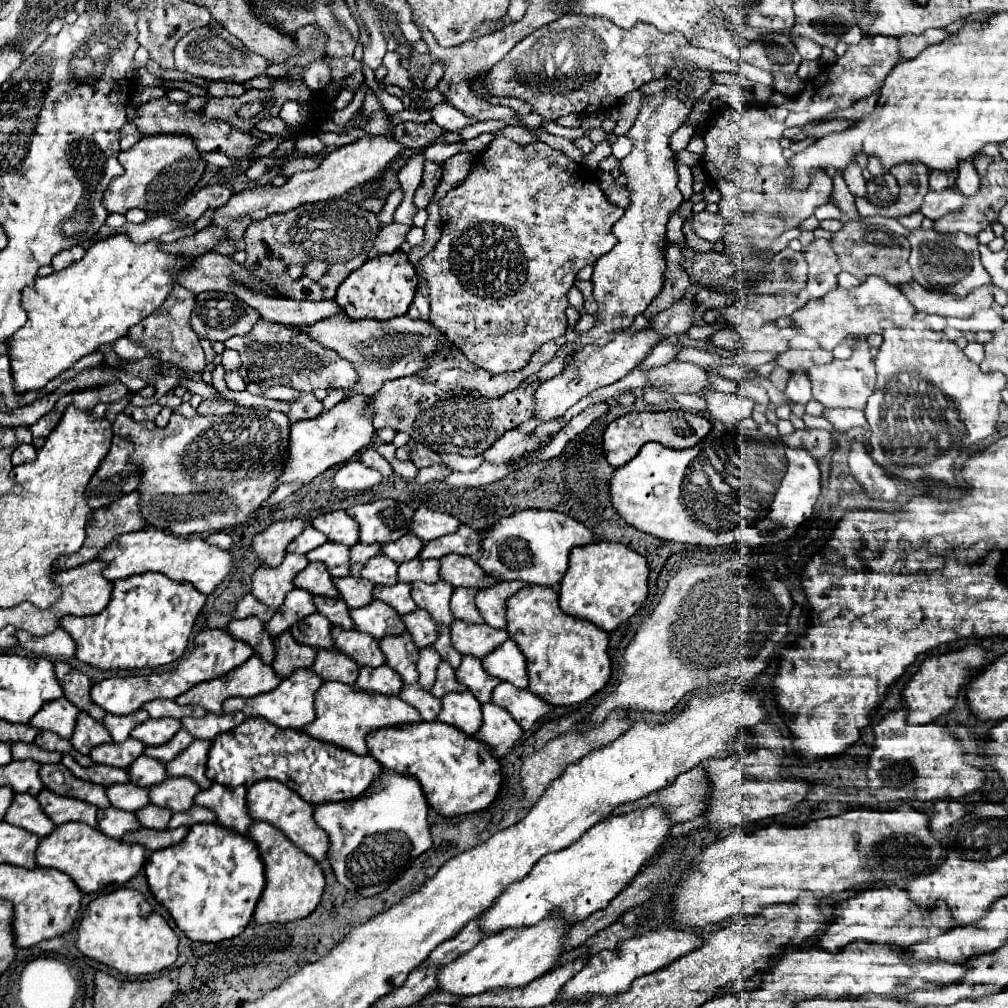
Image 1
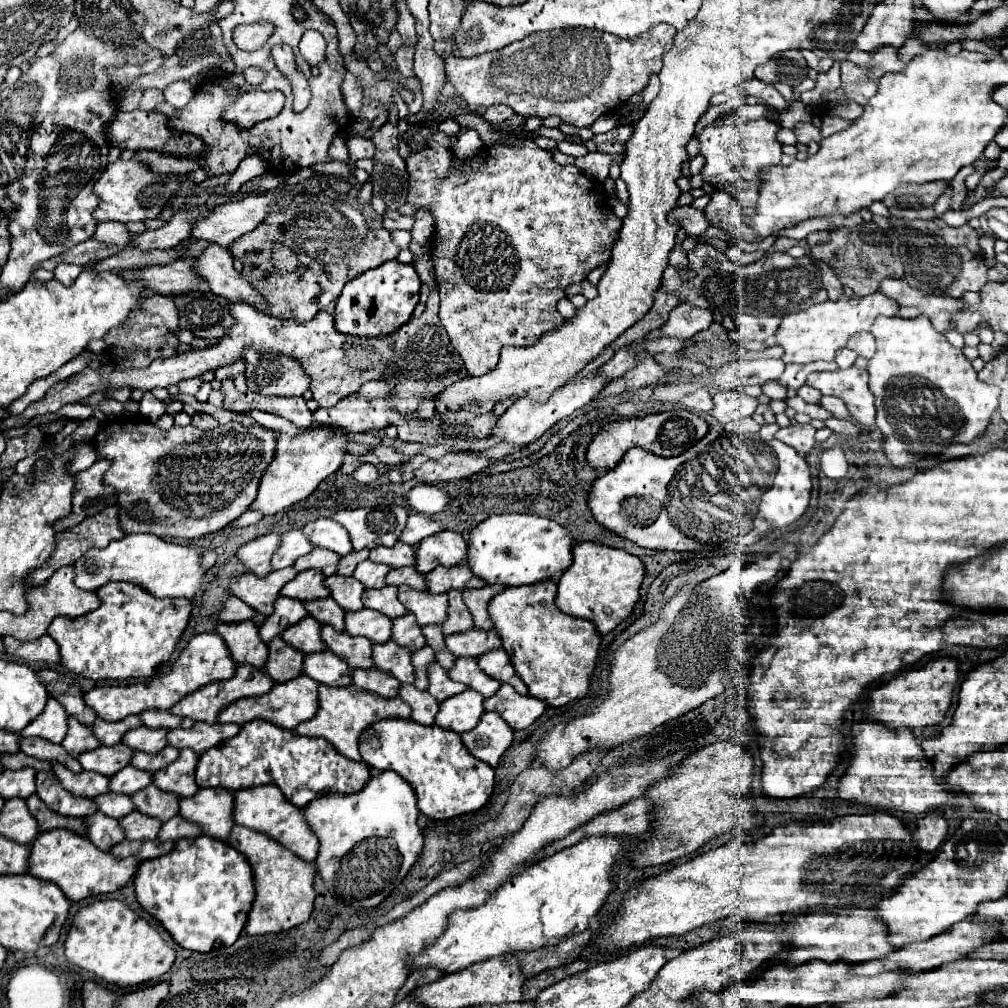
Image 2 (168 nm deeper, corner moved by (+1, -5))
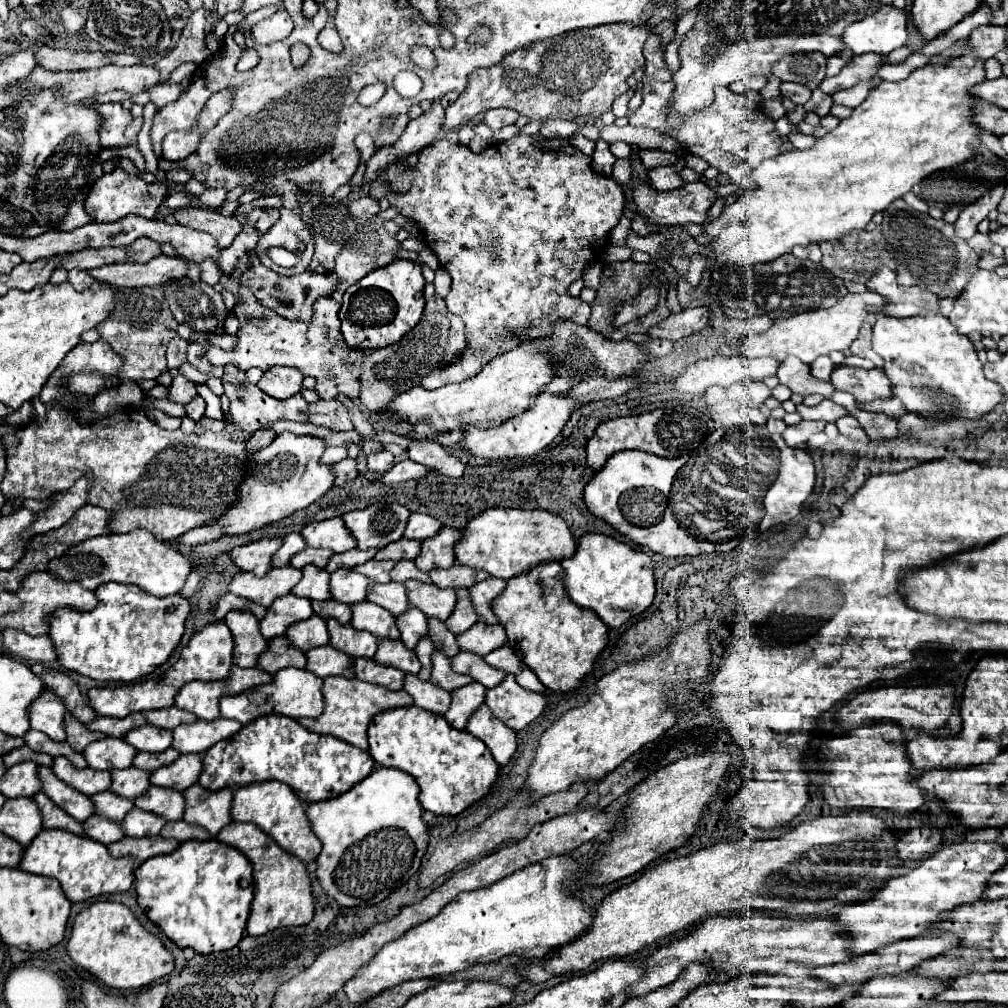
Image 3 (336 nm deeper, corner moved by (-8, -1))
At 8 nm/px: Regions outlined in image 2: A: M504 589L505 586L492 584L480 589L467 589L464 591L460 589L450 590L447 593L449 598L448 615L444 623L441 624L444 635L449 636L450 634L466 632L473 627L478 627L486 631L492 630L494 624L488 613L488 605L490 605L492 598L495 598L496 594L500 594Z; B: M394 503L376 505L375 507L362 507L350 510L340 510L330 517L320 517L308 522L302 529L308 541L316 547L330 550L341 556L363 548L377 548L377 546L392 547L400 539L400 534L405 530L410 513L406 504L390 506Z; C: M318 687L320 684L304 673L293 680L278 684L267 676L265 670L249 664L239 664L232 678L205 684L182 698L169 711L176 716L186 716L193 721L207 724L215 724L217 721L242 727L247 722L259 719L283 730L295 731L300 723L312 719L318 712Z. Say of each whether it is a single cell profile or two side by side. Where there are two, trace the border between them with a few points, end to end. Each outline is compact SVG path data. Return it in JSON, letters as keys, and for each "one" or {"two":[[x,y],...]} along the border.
{"A":{"two":[[463,591],[463,602],[469,610],[475,626]]},"B":{"two":[[331,518],[335,519],[346,530],[353,550]]},"C":{"two":[[275,683],[262,695],[249,696],[232,701],[219,714],[217,721]]}}

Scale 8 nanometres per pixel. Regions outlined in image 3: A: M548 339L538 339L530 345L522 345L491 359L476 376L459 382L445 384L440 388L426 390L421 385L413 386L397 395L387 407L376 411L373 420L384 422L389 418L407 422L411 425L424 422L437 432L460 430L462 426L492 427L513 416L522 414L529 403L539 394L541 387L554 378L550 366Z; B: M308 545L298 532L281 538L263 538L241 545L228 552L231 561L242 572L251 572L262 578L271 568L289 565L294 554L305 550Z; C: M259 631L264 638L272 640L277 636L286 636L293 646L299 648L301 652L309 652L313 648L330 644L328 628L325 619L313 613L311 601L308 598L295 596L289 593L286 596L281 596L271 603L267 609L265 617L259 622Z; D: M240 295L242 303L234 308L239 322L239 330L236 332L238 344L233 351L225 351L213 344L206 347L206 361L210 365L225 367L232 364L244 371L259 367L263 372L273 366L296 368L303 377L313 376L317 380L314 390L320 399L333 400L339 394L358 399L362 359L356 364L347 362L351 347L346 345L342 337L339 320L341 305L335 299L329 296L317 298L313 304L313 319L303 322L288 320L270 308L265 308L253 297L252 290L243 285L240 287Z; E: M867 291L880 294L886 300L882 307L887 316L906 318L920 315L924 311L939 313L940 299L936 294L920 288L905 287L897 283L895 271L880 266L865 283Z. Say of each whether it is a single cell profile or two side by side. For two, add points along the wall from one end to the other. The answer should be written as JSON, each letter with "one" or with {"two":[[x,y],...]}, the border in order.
{"A":"one","B":{"two":[[282,539],[281,545],[271,557],[270,564],[272,566]]},"C":{"two":[[313,615],[303,620],[295,621],[284,632],[284,635]]},"D":"one","E":"one"}

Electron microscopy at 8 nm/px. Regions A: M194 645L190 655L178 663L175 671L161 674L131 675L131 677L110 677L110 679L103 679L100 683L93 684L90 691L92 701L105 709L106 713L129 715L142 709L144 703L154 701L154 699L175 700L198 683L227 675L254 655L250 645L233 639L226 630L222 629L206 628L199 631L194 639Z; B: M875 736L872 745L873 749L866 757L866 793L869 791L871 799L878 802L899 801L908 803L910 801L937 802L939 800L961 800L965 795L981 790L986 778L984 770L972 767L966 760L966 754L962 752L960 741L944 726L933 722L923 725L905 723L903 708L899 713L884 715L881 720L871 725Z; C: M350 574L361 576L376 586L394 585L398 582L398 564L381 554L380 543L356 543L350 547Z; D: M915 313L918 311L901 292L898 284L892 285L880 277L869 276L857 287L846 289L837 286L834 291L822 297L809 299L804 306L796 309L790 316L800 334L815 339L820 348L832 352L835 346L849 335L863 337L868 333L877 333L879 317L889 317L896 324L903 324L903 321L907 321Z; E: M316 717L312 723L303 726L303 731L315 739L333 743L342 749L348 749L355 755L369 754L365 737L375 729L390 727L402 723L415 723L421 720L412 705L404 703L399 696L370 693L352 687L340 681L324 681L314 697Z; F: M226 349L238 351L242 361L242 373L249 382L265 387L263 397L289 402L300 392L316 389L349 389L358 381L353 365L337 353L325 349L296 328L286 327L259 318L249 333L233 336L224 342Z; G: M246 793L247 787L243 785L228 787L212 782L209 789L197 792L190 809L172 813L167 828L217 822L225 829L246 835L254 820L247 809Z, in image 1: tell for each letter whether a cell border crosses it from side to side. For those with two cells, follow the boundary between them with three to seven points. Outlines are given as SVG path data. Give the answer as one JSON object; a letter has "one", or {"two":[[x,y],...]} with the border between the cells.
{"A":"one","B":"one","C":{"two":[[380,554],[371,556],[361,566],[360,575]]},"D":"one","E":"one","F":{"two":[[266,388],[284,385],[300,391]]},"G":{"two":[[193,804],[208,808],[215,815],[216,821]]}}

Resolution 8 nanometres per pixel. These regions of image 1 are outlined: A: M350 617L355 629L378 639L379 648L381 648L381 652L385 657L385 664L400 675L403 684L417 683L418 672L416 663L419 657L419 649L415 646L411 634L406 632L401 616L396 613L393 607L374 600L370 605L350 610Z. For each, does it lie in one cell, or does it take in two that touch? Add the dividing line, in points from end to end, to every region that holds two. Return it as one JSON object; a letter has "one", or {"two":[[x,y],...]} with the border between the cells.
{"A":{"two":[[405,632],[383,636],[378,639]]}}

